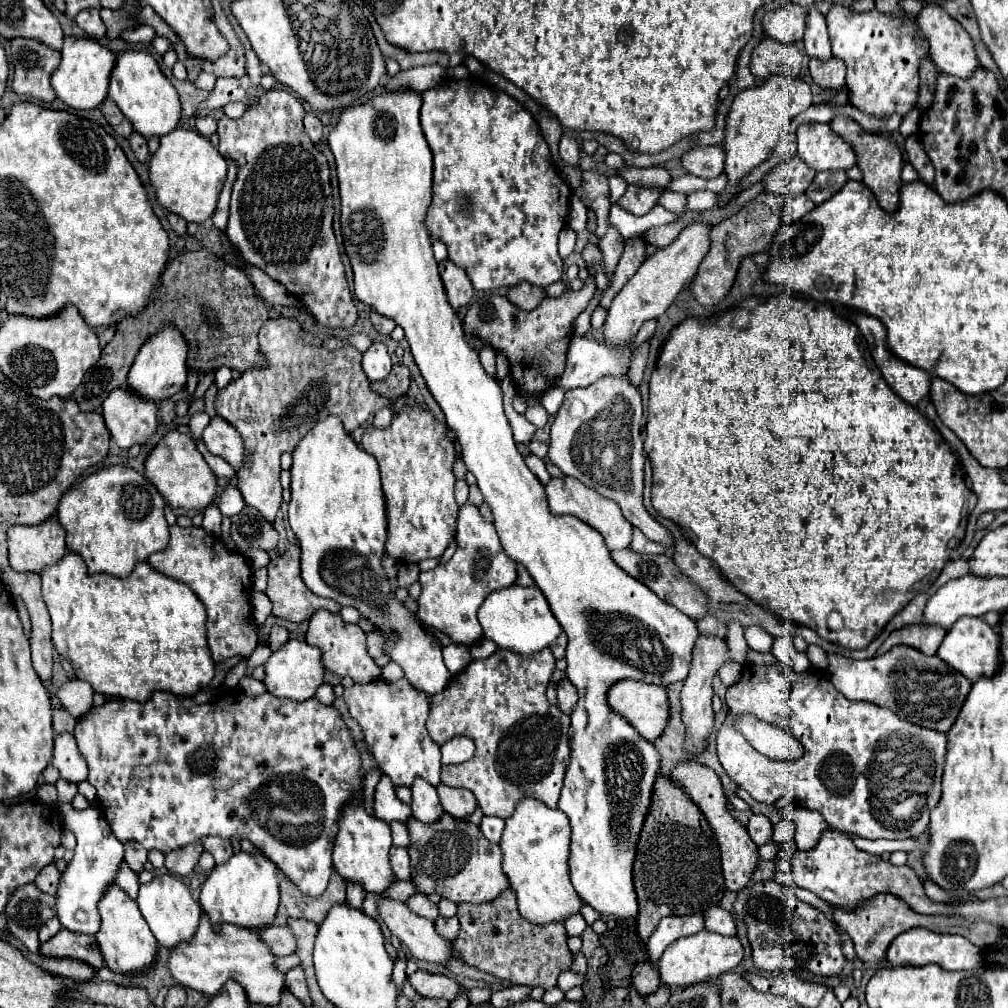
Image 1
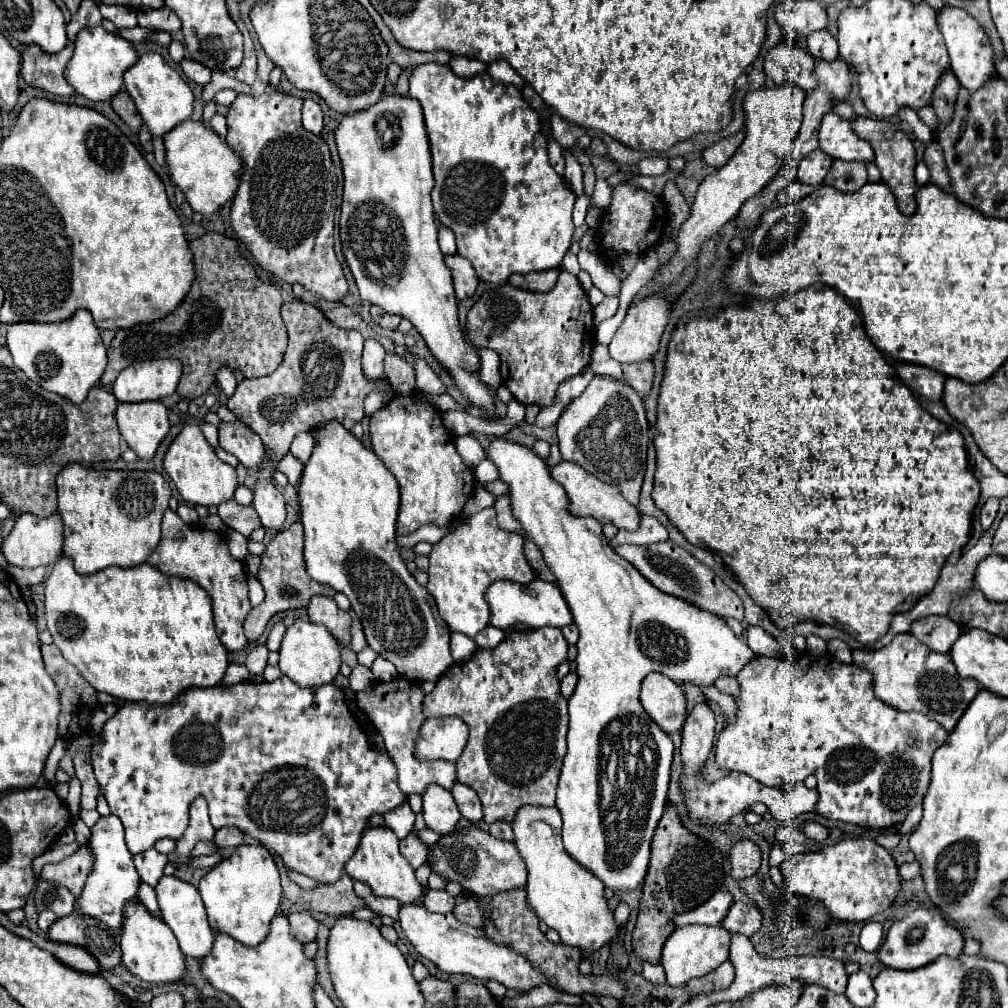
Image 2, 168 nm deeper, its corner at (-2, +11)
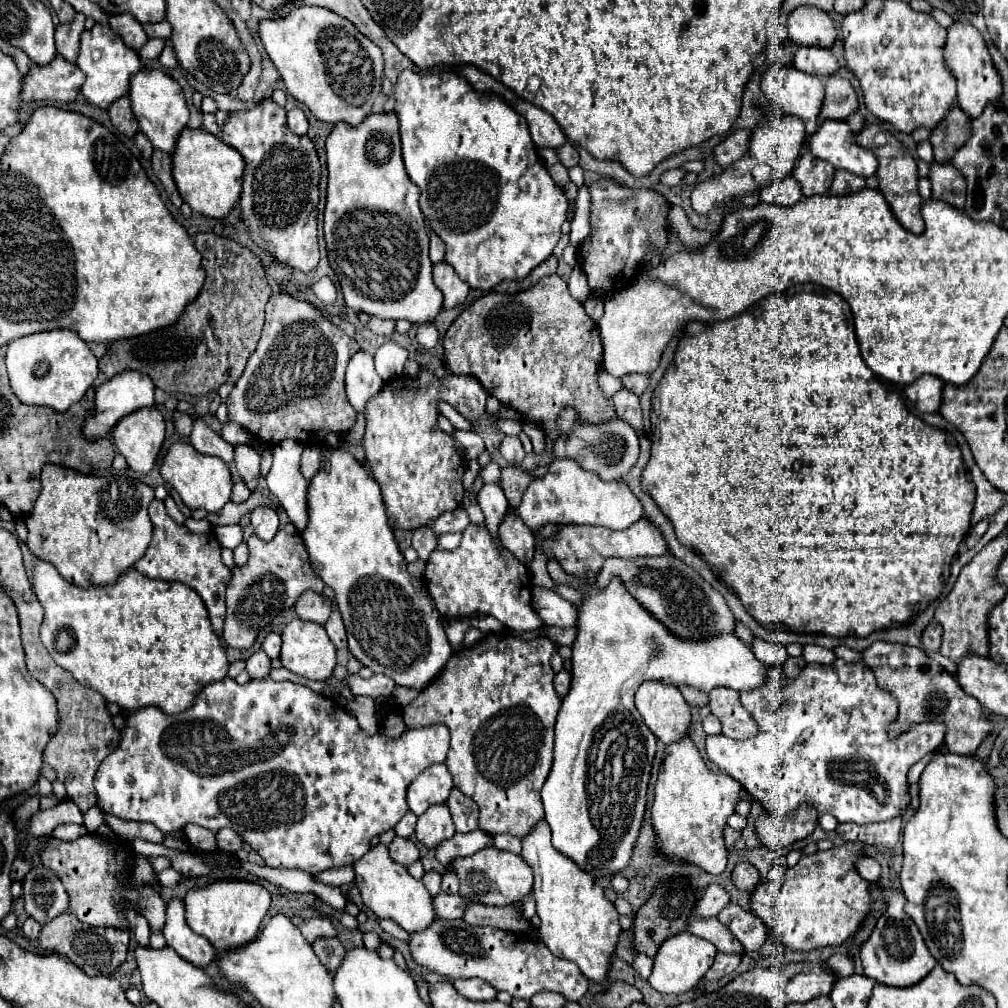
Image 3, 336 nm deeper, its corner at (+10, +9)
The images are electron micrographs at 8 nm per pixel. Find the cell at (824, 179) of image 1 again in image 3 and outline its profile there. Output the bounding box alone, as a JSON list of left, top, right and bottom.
[831,171,865,195]

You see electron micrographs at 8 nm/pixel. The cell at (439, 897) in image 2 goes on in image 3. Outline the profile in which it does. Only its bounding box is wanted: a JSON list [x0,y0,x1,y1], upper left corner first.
[433,893,467,919]

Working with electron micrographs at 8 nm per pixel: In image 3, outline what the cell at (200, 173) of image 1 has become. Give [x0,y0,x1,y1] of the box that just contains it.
[173,129,245,219]

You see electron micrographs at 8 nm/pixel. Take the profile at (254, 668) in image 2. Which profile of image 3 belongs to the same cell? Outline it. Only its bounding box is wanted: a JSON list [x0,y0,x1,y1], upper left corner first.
[247,651,271,679]

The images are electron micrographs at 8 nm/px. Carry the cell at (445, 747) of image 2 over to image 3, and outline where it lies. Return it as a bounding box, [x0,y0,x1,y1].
[95,677,449,875]

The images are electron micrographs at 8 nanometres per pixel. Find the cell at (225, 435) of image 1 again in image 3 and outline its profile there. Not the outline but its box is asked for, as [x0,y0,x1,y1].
[235,445,259,493]

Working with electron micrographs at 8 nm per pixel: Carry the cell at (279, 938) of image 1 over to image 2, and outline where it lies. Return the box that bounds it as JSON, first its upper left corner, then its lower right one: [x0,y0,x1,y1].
[287,911,317,943]

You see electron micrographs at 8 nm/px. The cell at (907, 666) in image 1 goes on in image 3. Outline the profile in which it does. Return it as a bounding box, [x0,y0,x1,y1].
[863,641,993,755]

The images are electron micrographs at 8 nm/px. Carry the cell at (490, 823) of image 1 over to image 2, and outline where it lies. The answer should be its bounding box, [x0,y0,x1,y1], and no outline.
[489,821,513,841]

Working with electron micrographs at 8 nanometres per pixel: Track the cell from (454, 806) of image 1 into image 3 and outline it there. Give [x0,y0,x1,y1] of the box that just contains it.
[447,789,479,833]

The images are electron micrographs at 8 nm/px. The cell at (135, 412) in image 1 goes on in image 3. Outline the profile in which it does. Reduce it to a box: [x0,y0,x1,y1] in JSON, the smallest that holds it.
[111,407,165,475]

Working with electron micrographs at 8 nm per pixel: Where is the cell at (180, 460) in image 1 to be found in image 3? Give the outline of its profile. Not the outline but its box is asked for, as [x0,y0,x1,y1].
[161,443,233,513]

